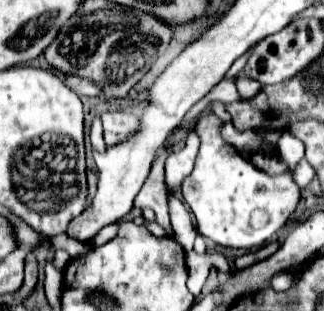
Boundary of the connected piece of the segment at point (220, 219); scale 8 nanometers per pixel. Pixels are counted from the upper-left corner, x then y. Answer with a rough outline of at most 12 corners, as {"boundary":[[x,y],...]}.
{"boundary":[[199,118],[181,186],[199,234],[261,248],[297,208],[289,172],[269,176]]}

